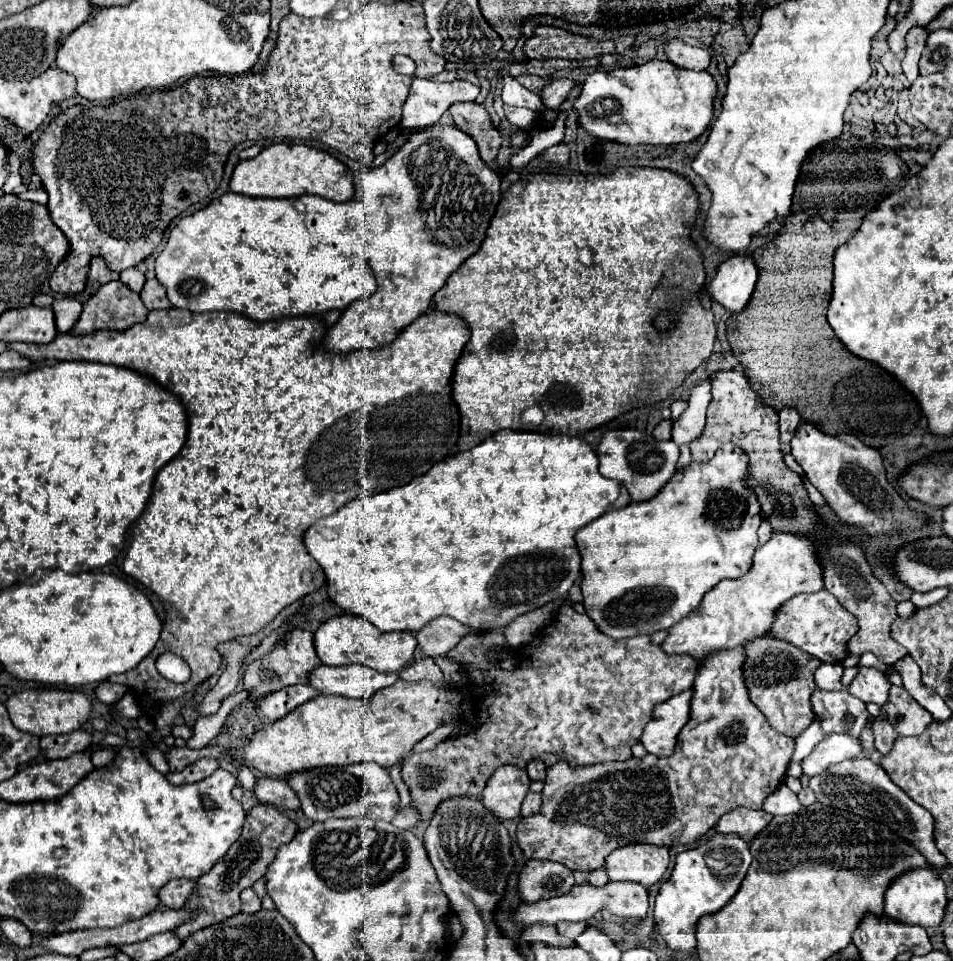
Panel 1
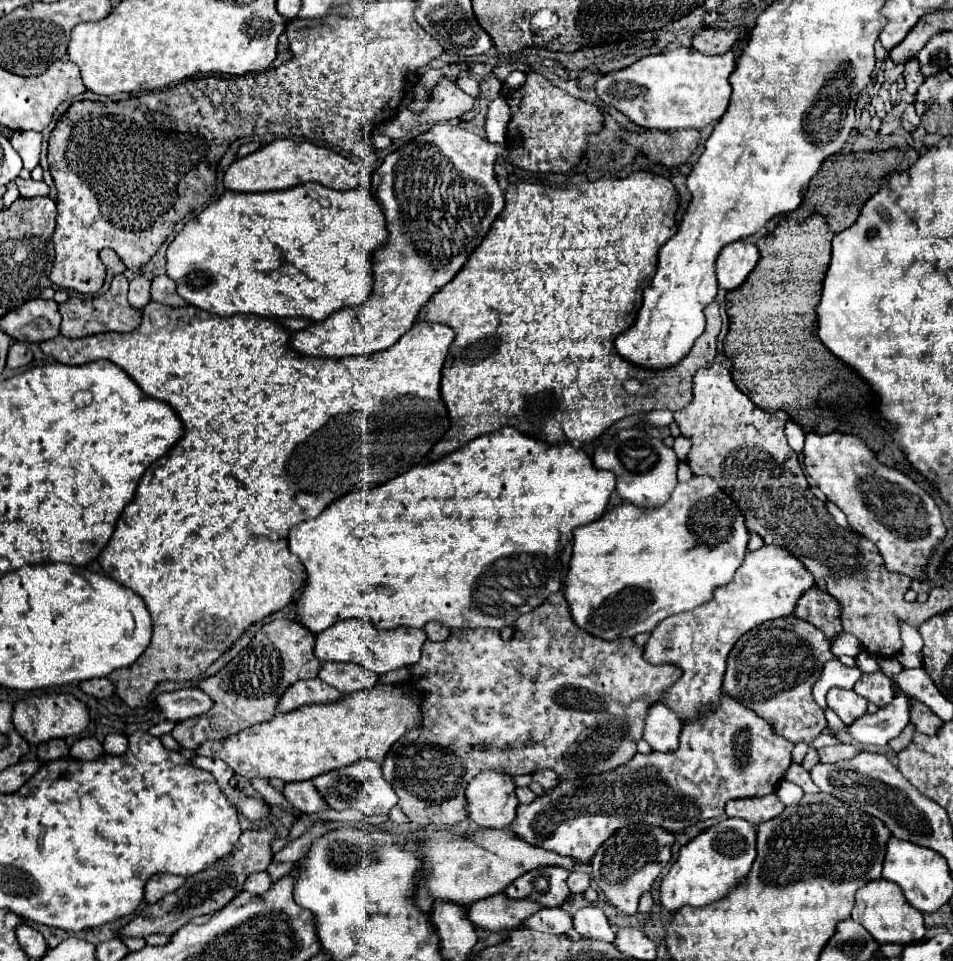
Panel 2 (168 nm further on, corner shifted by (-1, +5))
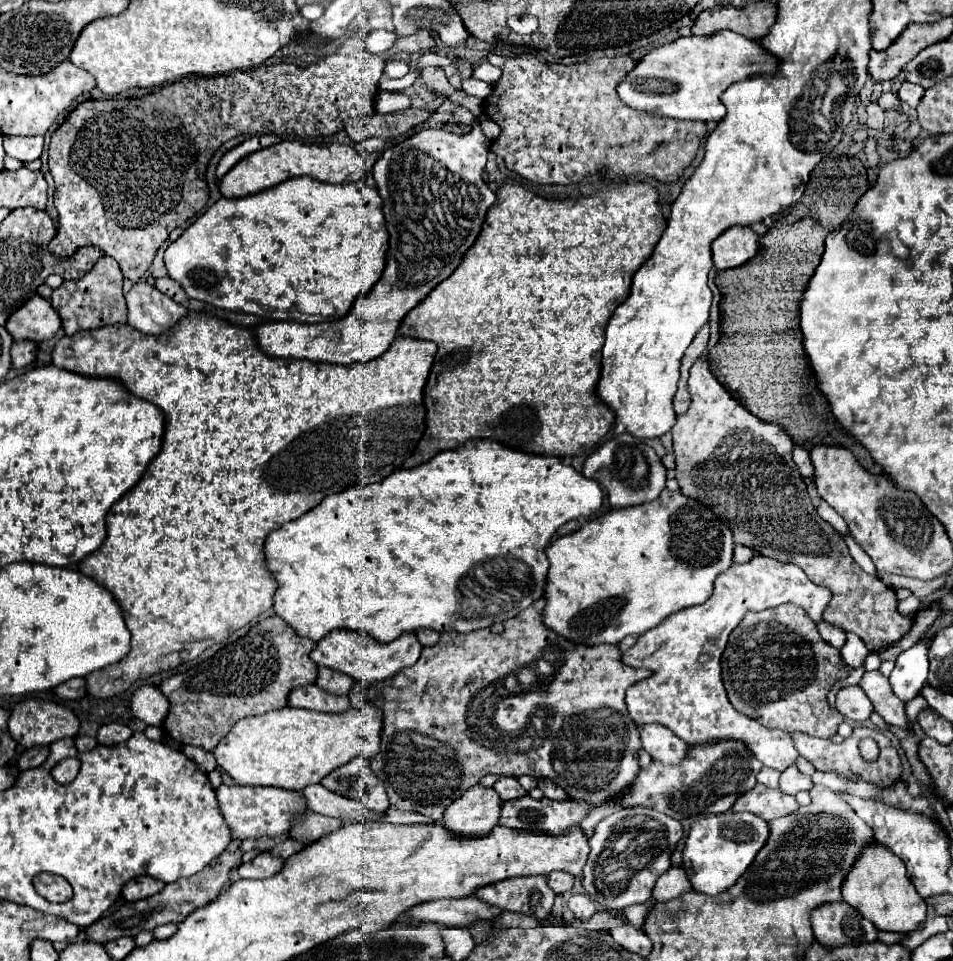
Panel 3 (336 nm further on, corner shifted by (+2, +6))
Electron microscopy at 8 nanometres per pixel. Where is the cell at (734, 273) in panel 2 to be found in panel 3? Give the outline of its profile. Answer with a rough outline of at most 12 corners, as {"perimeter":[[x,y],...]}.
{"perimeter":[[751,228],[711,244],[717,270],[743,266],[759,250]]}

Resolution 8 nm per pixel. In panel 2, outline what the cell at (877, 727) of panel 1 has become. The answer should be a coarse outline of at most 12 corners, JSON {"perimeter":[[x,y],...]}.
{"perimeter":[[912,723],[888,745],[898,753],[912,743],[916,727]]}

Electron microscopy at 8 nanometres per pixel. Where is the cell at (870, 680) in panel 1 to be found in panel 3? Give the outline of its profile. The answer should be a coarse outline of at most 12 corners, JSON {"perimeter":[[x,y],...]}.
{"perimeter":[[865,672],[861,690],[873,702],[871,722],[905,728],[905,704],[879,672]]}

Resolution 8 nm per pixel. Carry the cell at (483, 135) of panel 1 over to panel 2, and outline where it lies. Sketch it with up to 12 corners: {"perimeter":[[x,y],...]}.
{"perimeter":[[442,77],[432,87],[420,117],[438,123],[462,117],[474,97],[454,79]]}

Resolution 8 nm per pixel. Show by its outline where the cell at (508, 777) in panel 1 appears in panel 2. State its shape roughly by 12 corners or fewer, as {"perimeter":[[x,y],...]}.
{"perimeter":[[482,771],[466,787],[470,821],[504,829],[518,799],[510,775]]}

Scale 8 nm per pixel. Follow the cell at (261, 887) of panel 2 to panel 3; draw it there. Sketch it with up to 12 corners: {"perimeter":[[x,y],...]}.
{"perimeter":[[261,852],[239,866],[239,876],[259,880],[283,868],[281,858]]}

